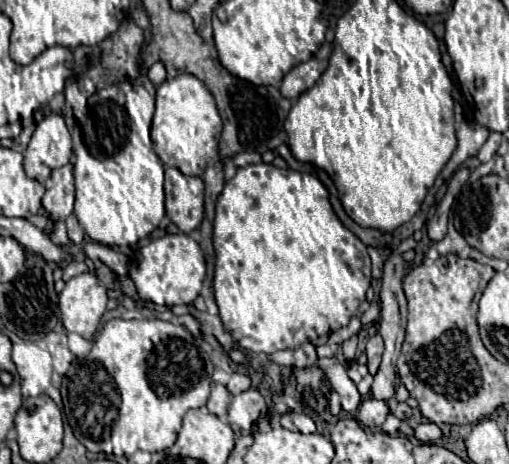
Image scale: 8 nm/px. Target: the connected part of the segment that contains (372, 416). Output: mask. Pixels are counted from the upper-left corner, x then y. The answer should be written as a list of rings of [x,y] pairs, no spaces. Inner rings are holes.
[[[367,398],[367,400],[361,402],[359,412],[357,412],[357,418],[359,418],[365,426],[369,426],[369,428],[379,428],[379,426],[385,422],[387,414],[389,414],[389,408],[387,408],[385,402]]]

